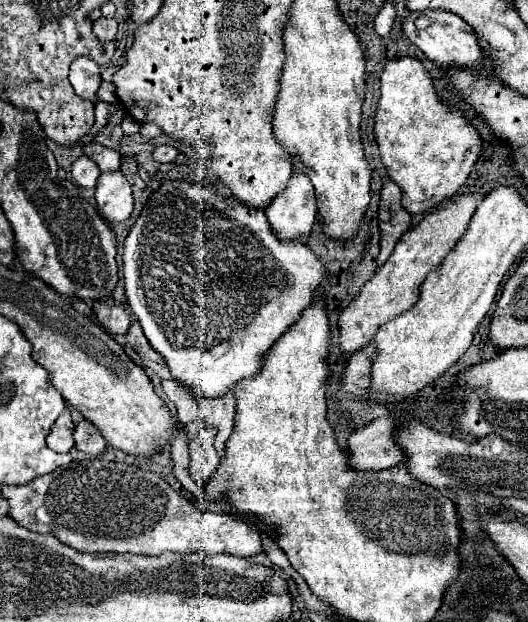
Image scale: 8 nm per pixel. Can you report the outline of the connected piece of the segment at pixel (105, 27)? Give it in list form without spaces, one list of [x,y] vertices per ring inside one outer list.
[[[100,18],[100,20],[96,20],[96,22],[92,24],[94,34],[96,34],[98,40],[102,40],[102,42],[104,42],[104,40],[114,40],[116,28],[118,28],[118,24],[116,24],[114,18]]]

